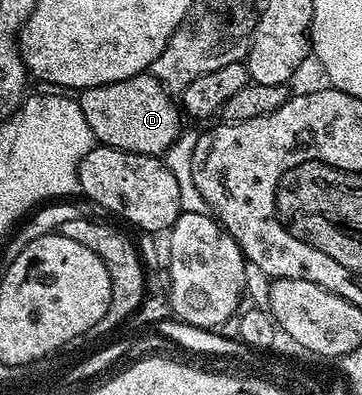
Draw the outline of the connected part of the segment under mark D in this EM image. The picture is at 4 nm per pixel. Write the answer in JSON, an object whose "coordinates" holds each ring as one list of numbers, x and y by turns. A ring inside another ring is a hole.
{"coordinates":[[149,72,137,74,128,80,120,80,103,86,90,86,77,95,80,112,84,112,84,120,88,120,88,128,92,128,95,139,101,145,111,146,117,150,127,150,133,154,165,155,166,149,176,141,184,129,183,111,179,103,172,99,171,91,154,78]]}

